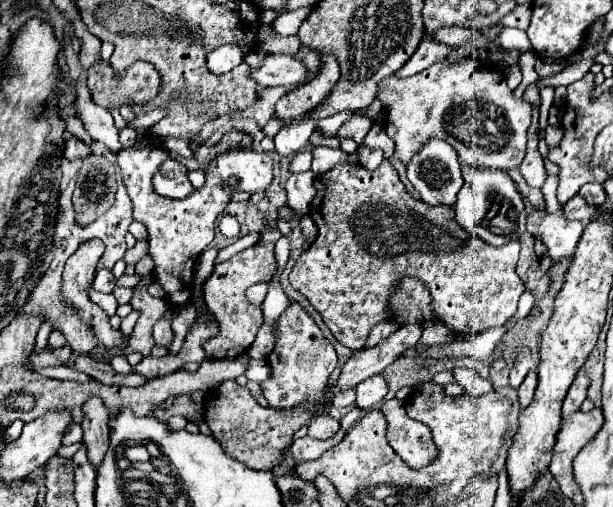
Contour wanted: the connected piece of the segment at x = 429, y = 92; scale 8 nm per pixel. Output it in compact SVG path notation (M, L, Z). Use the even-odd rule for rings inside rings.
M445 57L413 77L385 77L379 81L377 99L383 105L385 131L395 141L395 157L403 163L411 161L415 149L427 137L447 141L457 151L461 163L509 171L523 161L531 105L513 97L499 67L485 67L475 57L465 57L455 63ZM483 127L497 129L487 131Z

